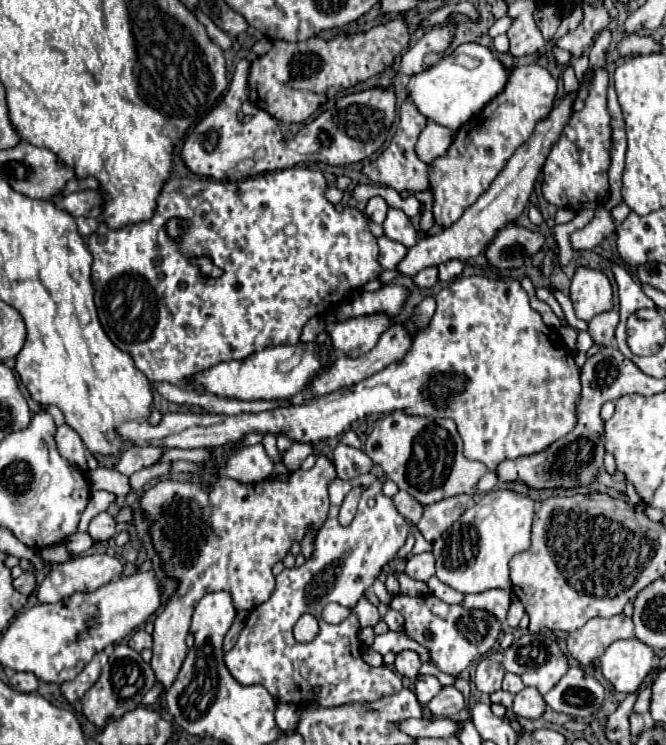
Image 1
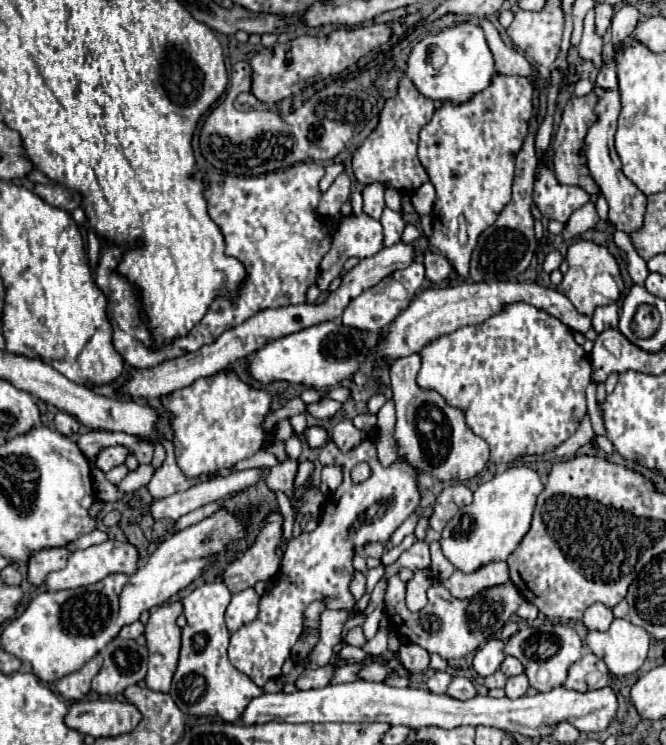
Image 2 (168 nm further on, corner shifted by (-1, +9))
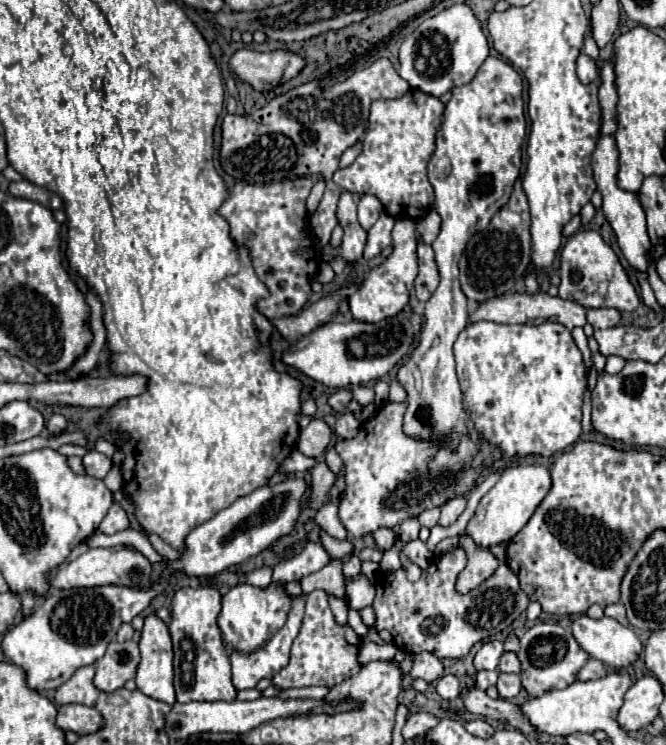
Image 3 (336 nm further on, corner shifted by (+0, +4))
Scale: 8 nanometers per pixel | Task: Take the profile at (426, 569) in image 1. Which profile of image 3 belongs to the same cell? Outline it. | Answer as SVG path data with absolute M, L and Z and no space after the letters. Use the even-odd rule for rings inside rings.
M410 540L404 548L404 554L414 562L418 564L422 570L426 570L432 562L432 552L428 552L426 544L422 540Z

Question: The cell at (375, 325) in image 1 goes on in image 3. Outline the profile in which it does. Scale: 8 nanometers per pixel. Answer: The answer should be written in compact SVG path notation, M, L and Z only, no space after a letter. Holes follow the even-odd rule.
M406 218L396 220L392 230L392 254L380 266L372 268L358 284L358 290L350 296L350 312L356 320L380 322L384 318L396 316L408 304L410 290L414 288L414 278L418 274L416 244L418 244L416 224Z

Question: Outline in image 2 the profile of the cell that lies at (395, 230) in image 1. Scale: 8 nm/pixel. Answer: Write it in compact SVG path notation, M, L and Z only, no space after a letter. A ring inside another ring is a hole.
M389 207L381 215L381 225L383 225L383 235L385 235L385 245L387 247L399 243L401 235L403 235L403 229L407 227L407 223L403 219L403 213L391 211Z

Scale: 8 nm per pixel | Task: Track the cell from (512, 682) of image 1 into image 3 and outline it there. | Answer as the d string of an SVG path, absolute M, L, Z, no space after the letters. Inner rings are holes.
M504 652L500 656L498 670L500 672L514 672L514 674L518 674L520 672L520 660L518 660L518 656L514 652Z

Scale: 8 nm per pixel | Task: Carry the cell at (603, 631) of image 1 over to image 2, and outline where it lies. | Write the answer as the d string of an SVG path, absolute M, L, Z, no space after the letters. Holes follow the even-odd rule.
M601 603L591 605L583 615L583 623L585 623L587 631L605 631L605 629L609 629L613 619L615 619L613 611Z

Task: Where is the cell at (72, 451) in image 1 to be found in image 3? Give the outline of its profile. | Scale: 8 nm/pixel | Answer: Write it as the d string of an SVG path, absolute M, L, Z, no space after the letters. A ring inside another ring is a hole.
M52 414L46 422L46 430L50 434L62 434L62 432L66 432L66 428L68 428L68 422L62 414Z

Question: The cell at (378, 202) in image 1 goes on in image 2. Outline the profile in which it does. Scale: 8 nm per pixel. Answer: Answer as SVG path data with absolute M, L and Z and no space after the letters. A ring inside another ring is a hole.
M373 183L363 189L363 211L371 215L373 219L379 219L385 209L385 199L383 199L383 185Z

